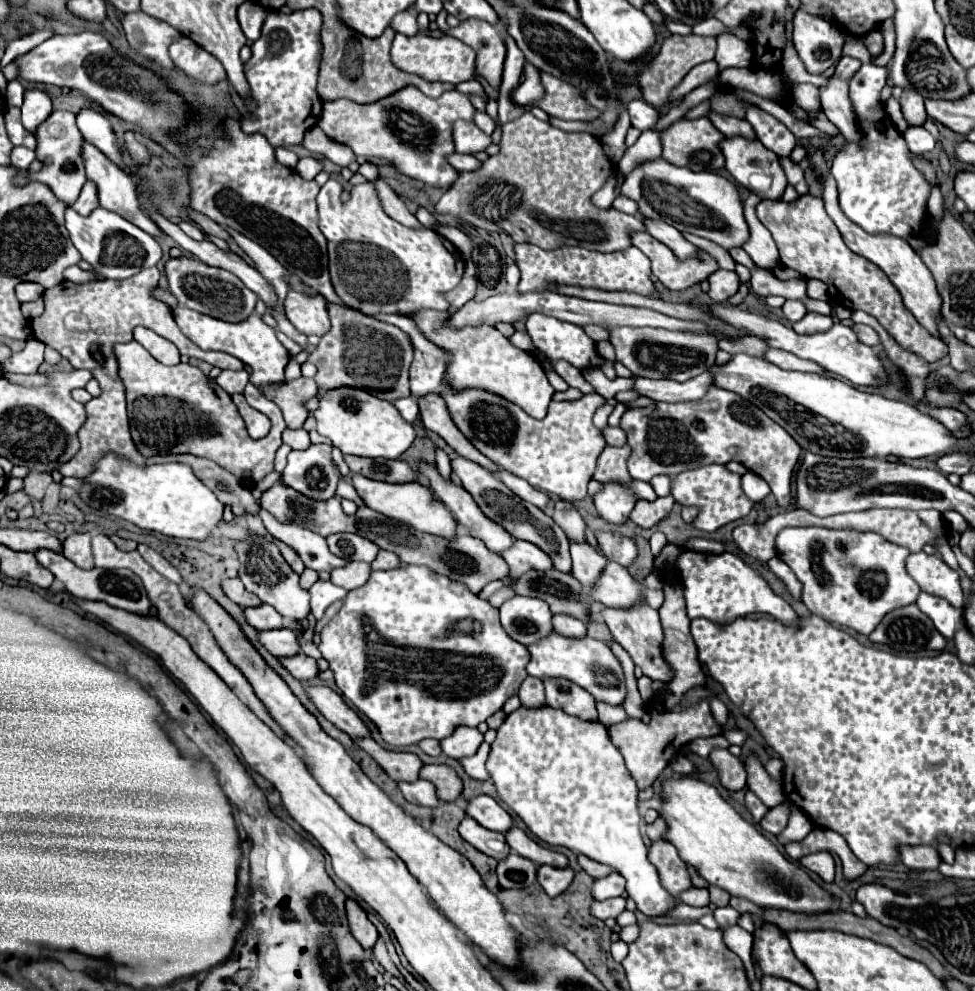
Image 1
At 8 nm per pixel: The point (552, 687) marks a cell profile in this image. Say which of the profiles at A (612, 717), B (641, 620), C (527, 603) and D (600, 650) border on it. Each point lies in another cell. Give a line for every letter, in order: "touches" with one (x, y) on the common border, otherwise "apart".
A: touches (597, 710)
B: apart
C: apart
D: touches (573, 682)

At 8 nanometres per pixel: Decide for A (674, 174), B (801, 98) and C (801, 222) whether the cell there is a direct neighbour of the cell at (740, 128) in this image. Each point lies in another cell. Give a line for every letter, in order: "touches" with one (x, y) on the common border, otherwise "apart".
A: apart
B: apart
C: apart

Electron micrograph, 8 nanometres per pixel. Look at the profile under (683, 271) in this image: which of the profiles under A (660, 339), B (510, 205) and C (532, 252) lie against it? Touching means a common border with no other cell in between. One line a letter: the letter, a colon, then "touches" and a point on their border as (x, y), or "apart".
A: apart
B: touches (632, 232)
C: touches (645, 254)

